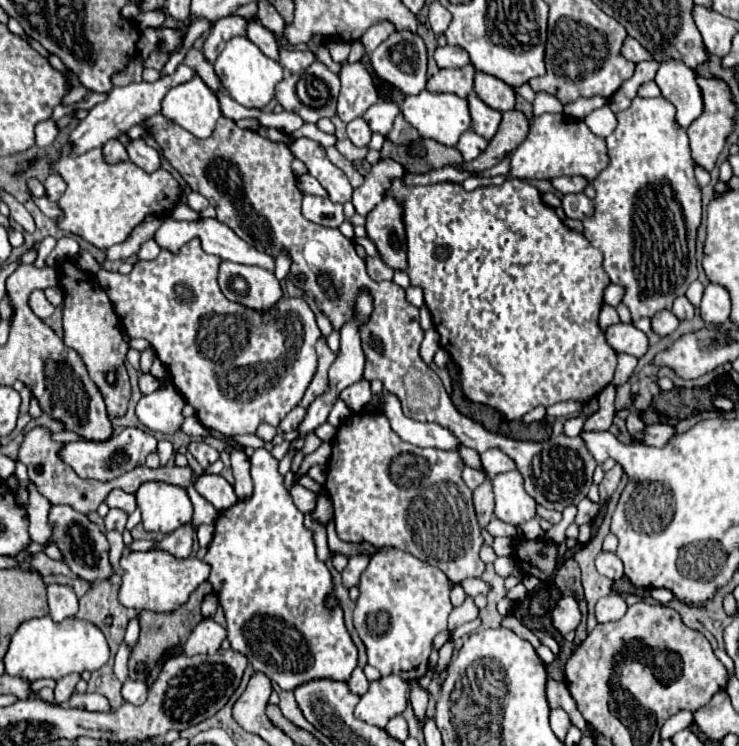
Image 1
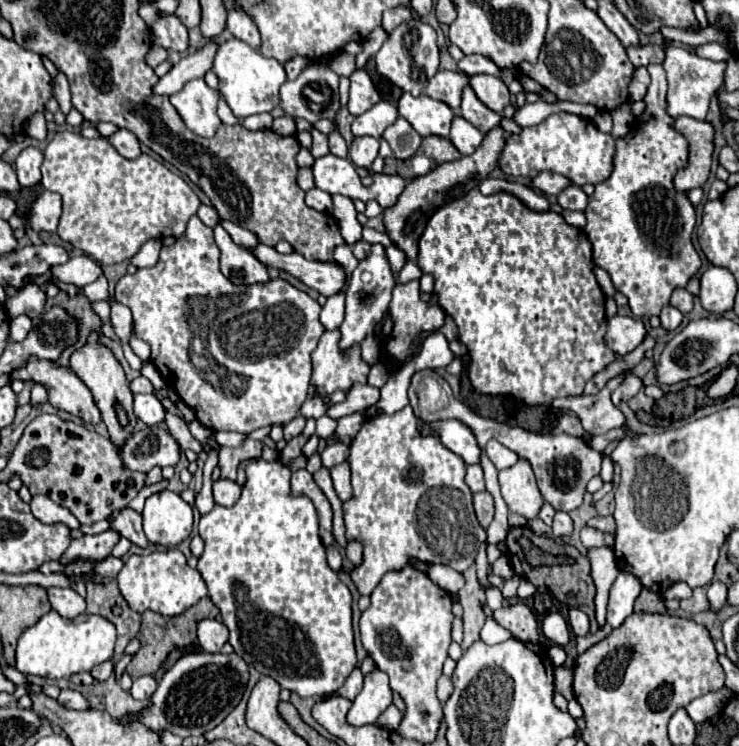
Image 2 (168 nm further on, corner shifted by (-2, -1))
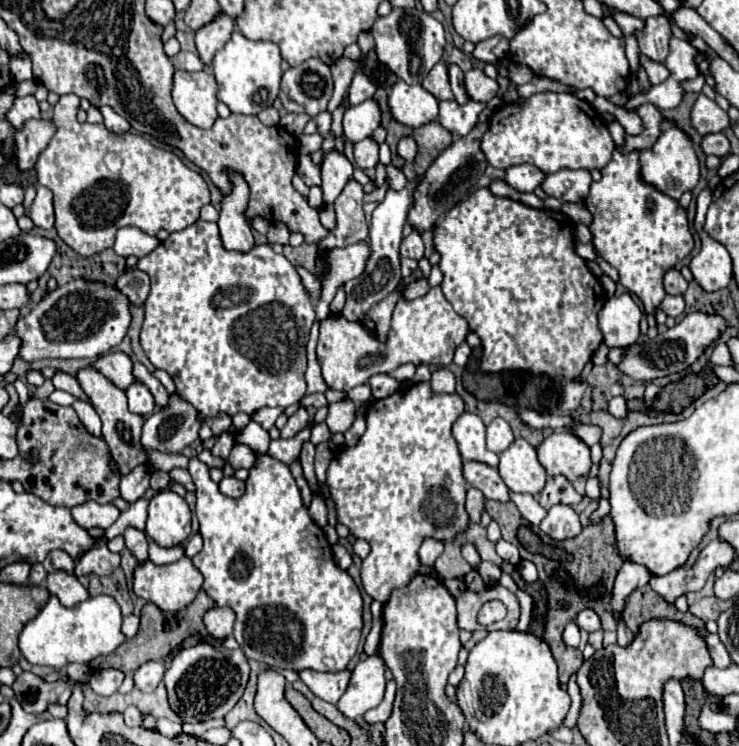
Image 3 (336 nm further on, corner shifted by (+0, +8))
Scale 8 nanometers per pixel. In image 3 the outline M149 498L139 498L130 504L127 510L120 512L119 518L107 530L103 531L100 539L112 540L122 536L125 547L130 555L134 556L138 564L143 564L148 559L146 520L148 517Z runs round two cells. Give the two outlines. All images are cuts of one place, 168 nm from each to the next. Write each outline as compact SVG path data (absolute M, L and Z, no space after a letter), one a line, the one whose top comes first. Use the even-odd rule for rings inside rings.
M139 498L130 504L127 510L120 512L119 518L107 530L103 531L100 539L112 540L117 536L122 536L127 528L137 528L138 531L145 531L148 517L149 498Z
M127 528L122 535L125 547L129 550L130 555L134 556L138 564L143 564L148 559L147 553L147 533L138 531L137 528Z

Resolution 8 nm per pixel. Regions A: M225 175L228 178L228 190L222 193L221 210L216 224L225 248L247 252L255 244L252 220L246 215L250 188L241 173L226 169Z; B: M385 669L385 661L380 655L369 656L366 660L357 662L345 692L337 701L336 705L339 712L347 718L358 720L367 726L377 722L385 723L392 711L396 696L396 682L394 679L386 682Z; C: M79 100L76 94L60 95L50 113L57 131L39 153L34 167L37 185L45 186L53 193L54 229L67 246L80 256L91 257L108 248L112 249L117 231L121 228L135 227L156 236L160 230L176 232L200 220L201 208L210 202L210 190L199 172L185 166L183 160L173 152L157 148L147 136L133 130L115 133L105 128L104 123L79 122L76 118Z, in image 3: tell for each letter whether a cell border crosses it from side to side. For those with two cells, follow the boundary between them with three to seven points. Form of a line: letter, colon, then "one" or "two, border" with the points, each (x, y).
A: one
B: two, border (386, 682), (382, 700), (362, 716), (362, 721)
C: one

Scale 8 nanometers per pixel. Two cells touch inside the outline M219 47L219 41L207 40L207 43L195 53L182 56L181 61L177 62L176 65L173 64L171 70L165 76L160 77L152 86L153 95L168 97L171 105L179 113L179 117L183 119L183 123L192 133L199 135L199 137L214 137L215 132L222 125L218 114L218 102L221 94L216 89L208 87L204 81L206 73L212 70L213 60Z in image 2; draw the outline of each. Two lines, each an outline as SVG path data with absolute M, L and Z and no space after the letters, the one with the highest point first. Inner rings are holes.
M210 39L195 53L182 56L181 61L173 64L171 70L152 86L153 95L169 97L181 91L188 81L204 78L212 70L219 47L219 41Z
M197 78L168 98L192 133L210 138L222 125L218 114L220 96L220 92L208 87L204 78Z

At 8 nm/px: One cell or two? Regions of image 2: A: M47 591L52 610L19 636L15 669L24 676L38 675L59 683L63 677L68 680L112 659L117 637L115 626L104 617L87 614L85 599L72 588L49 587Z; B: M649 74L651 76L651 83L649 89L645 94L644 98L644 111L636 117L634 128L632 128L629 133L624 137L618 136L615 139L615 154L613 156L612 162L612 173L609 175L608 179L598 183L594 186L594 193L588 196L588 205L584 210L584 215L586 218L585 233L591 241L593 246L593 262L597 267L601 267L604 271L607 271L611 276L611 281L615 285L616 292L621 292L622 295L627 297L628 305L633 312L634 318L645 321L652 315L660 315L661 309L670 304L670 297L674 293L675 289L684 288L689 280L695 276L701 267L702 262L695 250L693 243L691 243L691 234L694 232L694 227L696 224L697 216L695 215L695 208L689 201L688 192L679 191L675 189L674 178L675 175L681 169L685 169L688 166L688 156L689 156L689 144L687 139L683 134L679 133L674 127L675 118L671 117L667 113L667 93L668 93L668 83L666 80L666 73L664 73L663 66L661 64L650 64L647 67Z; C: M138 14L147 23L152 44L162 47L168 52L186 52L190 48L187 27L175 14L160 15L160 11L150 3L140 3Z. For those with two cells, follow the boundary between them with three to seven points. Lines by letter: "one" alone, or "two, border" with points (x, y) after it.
A: two, border (52, 610), (56, 610), (66, 618), (73, 618), (77, 614), (85, 612)
B: one
C: one

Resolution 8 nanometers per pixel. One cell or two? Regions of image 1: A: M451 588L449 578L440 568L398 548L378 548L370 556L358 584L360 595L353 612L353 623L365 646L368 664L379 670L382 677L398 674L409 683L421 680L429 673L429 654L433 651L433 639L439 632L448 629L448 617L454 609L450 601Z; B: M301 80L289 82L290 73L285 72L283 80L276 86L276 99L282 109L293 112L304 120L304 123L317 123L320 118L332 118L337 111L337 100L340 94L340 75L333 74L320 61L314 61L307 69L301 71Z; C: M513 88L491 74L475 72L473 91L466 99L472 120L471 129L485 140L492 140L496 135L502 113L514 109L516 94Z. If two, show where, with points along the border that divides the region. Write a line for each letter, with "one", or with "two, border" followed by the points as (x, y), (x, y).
A: one
B: one
C: two, border (473, 90), (484, 103), (502, 112)

